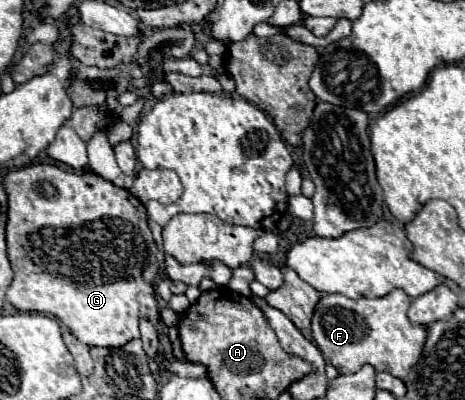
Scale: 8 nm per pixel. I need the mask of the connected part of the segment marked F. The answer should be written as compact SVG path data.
M392 290L382 298L350 300L342 294L326 294L316 304L312 316L312 338L324 358L338 374L354 374L360 366L370 364L376 372L388 372L404 380L418 362L426 342L426 328L414 328L406 316L410 298L402 290Z

